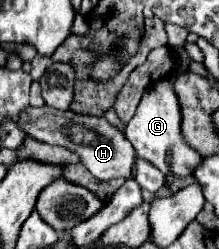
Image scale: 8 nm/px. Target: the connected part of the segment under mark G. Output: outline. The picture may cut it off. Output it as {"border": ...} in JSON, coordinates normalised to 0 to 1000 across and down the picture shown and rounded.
{"border":[[[740,321],[740,329],[685,337],[667,353],[667,369],[621,434],[621,458],[584,490],[566,538],[594,562],[594,578],[612,586],[621,627],[685,651],[731,691],[749,691],[749,699],[776,691],[813,711],[877,707],[868,699],[877,675],[895,675],[913,659],[913,618],[849,578],[840,546],[822,530],[822,490],[831,490],[831,458],[822,458],[804,369],[767,321]]]}

